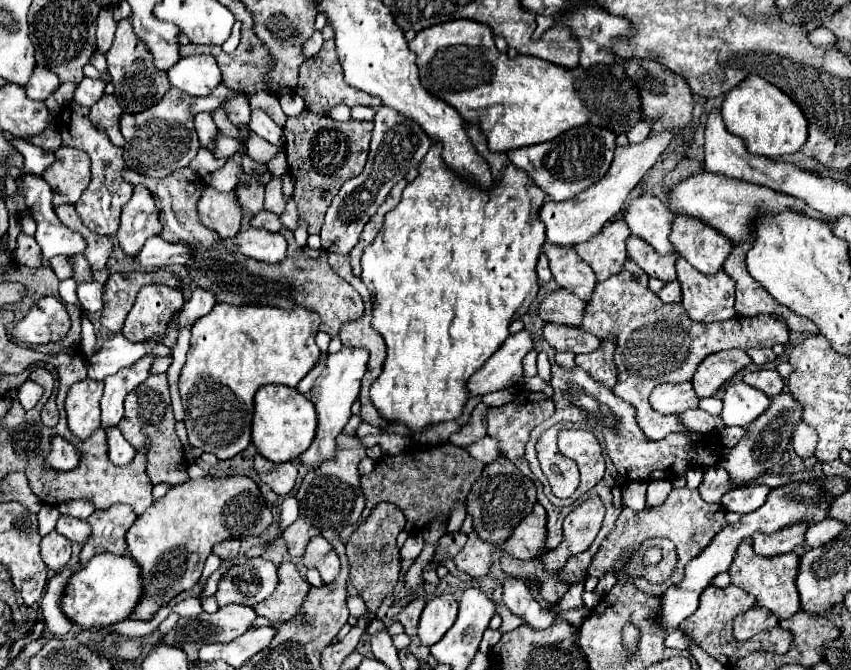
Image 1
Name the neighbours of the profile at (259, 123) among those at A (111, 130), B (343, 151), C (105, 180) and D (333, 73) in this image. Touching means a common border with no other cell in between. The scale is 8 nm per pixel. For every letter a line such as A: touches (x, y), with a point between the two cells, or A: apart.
A: apart
B: touches (283, 136)
C: apart
D: apart

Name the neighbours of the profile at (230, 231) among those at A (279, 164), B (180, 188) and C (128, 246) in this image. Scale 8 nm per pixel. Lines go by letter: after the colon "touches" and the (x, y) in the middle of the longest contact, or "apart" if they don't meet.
A: apart
B: touches (200, 218)
C: apart

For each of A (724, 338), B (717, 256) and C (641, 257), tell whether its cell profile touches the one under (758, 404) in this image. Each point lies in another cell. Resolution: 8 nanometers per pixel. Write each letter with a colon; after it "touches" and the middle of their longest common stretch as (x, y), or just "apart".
A: apart
B: apart
C: apart

